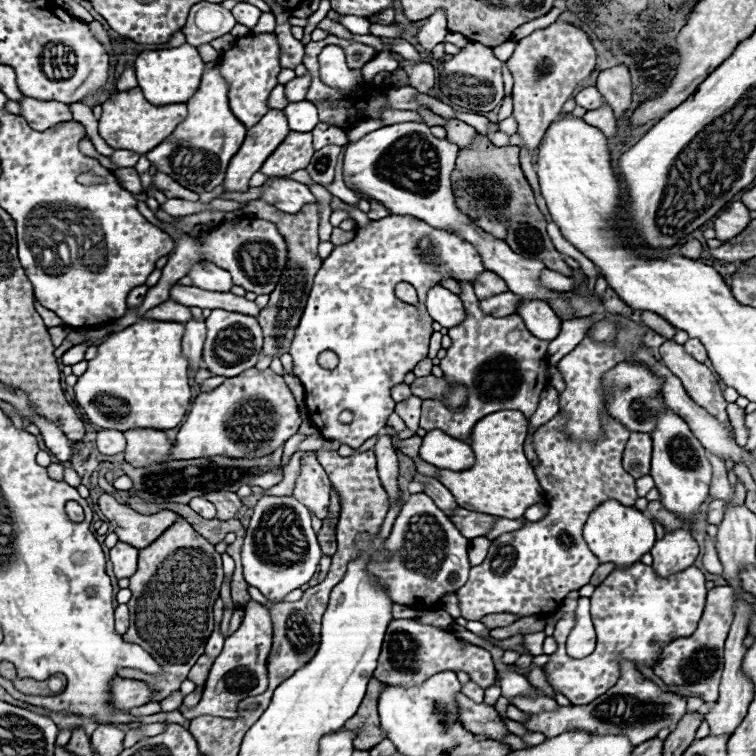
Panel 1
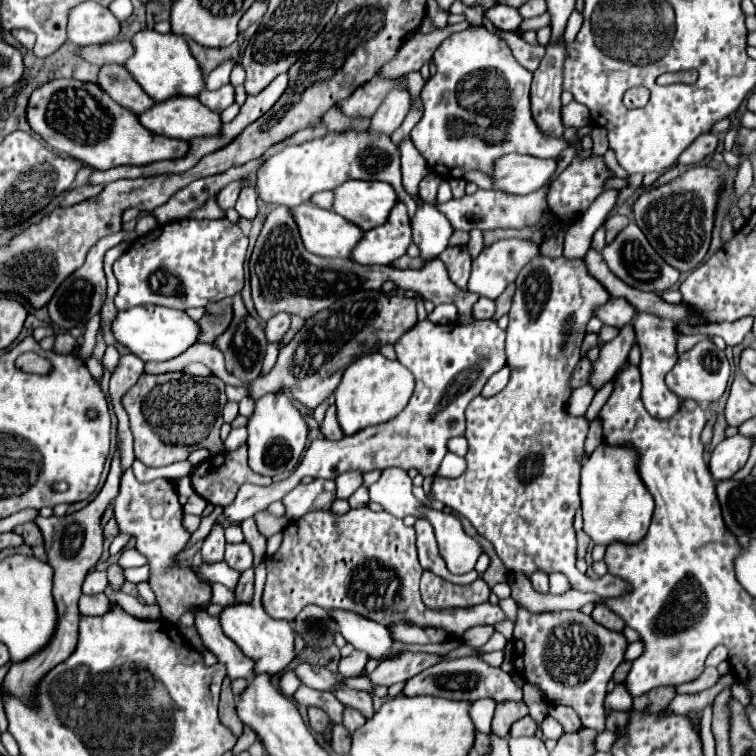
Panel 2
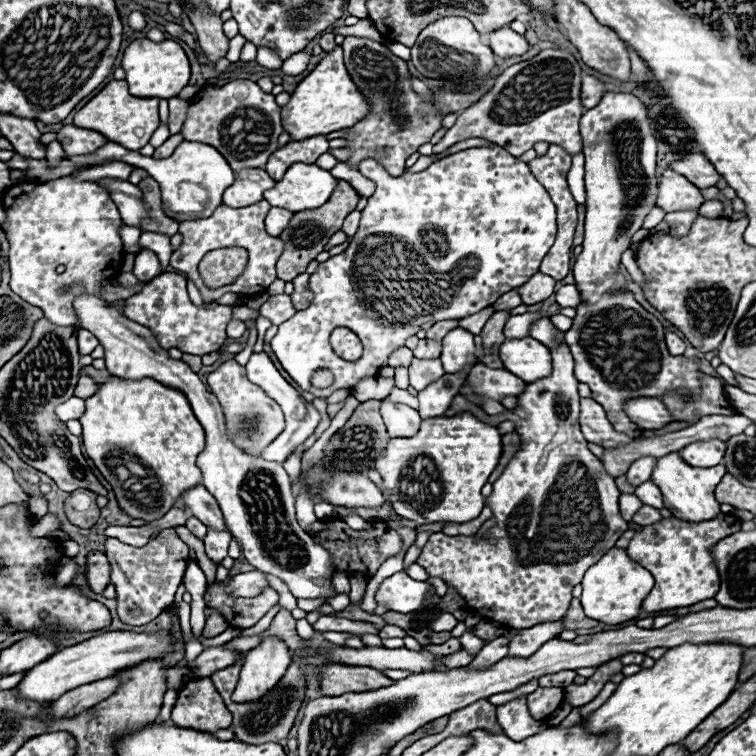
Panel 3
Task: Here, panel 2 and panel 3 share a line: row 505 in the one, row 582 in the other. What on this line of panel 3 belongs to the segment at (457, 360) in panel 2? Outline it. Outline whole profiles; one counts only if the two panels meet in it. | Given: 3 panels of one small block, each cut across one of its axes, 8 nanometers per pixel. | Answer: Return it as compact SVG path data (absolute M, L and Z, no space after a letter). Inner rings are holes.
M250 570L250 572L236 574L232 578L232 582L228 584L228 594L232 594L232 596L258 596L268 586L270 584L268 584L264 572Z

